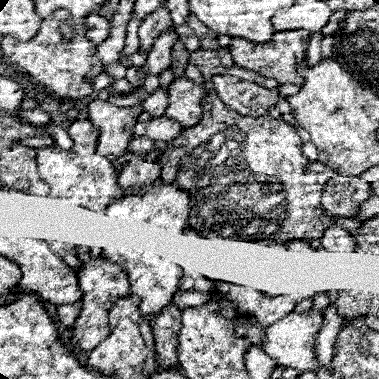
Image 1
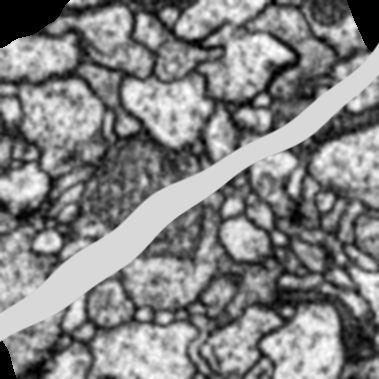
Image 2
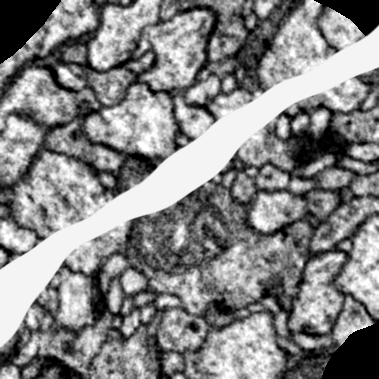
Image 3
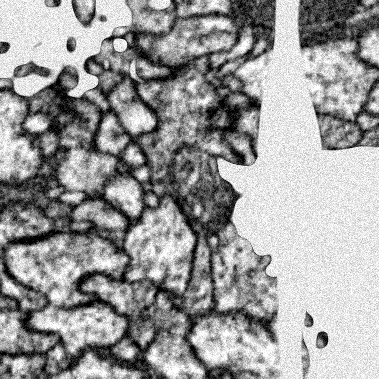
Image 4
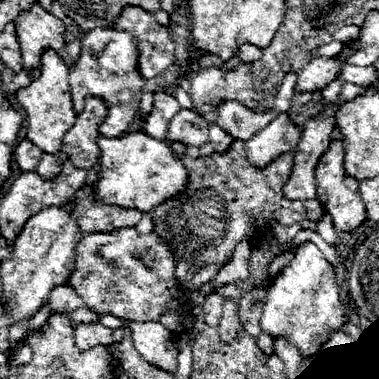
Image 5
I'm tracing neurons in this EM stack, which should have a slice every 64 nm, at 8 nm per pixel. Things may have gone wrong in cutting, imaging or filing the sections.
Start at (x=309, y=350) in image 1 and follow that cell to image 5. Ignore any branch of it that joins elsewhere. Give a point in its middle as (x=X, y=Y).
(x=156, y=345)

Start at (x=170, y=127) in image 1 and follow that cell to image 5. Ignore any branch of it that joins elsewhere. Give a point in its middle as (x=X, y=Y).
(x=217, y=138)

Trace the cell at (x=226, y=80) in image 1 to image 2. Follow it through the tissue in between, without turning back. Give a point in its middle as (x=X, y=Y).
(x=220, y=289)

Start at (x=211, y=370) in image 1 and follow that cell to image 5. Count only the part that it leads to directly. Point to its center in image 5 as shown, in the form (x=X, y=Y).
(x=109, y=276)

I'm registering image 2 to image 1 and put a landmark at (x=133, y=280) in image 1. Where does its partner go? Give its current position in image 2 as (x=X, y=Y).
(x=154, y=78)

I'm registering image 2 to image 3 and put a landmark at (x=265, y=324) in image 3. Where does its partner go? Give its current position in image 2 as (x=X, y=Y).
(x=183, y=336)

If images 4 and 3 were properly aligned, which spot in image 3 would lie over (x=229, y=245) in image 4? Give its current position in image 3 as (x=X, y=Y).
(x=103, y=196)

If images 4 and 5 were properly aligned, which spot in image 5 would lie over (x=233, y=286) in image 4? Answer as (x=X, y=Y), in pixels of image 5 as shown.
(x=95, y=256)

